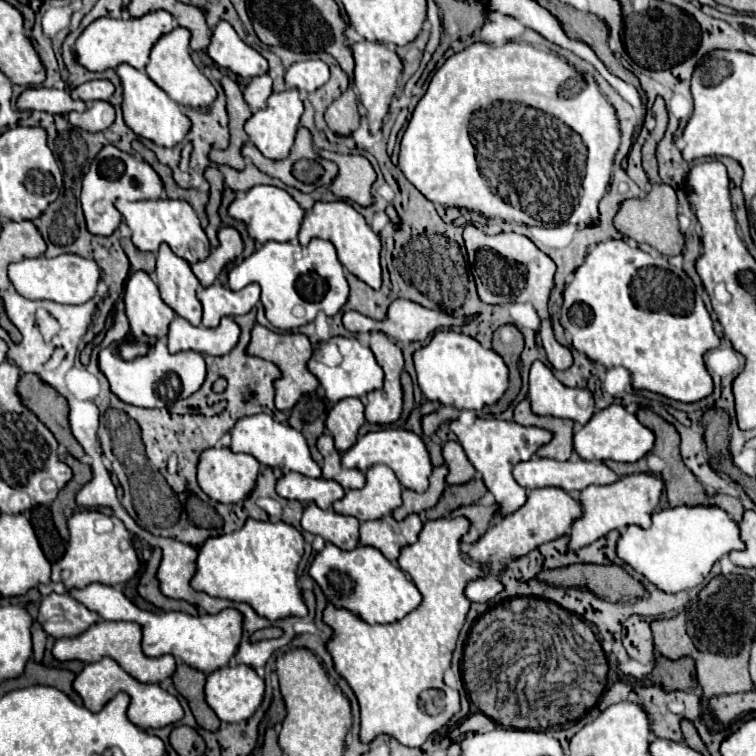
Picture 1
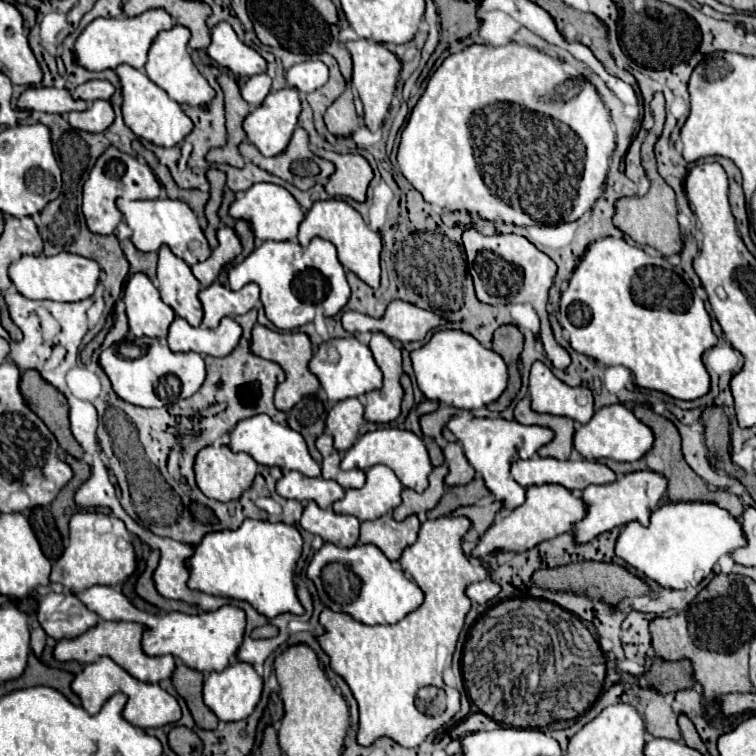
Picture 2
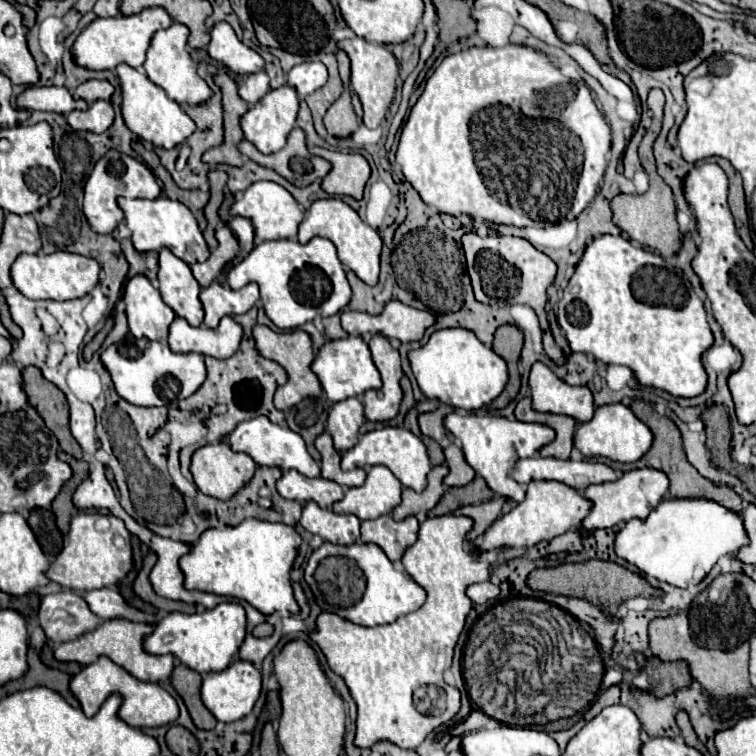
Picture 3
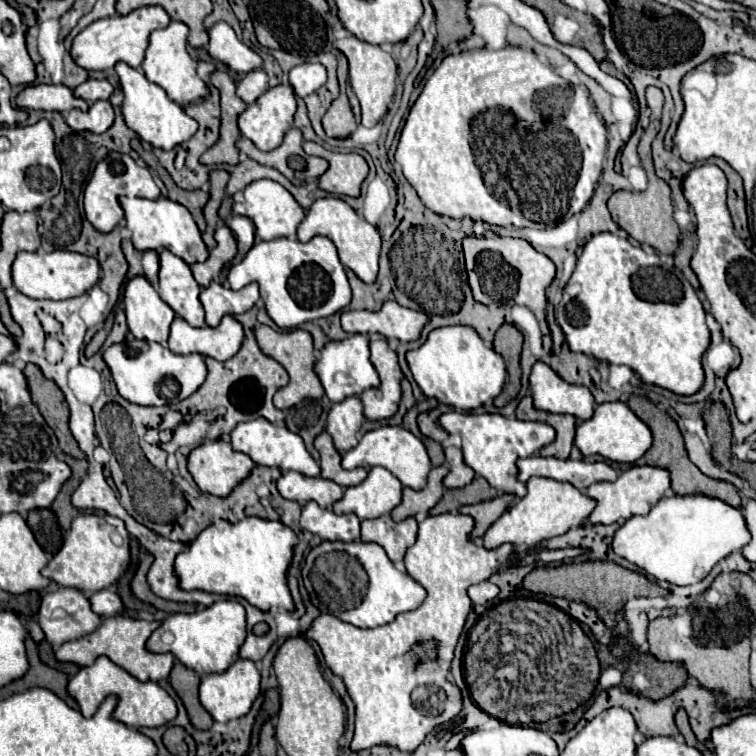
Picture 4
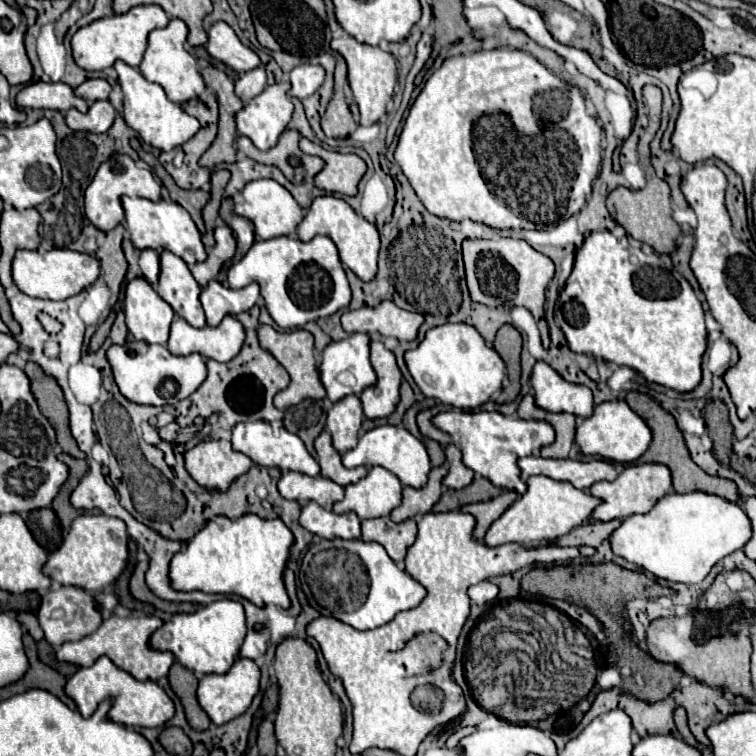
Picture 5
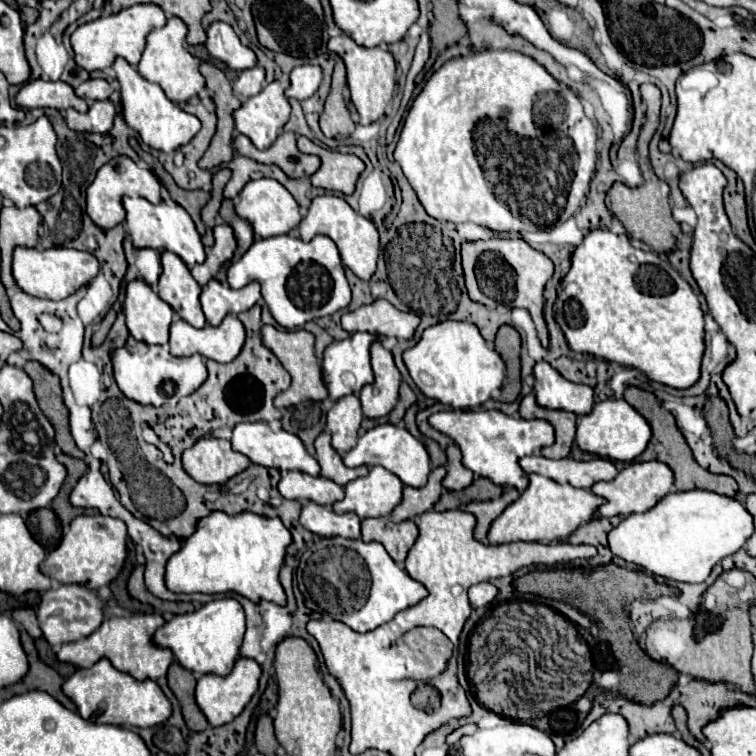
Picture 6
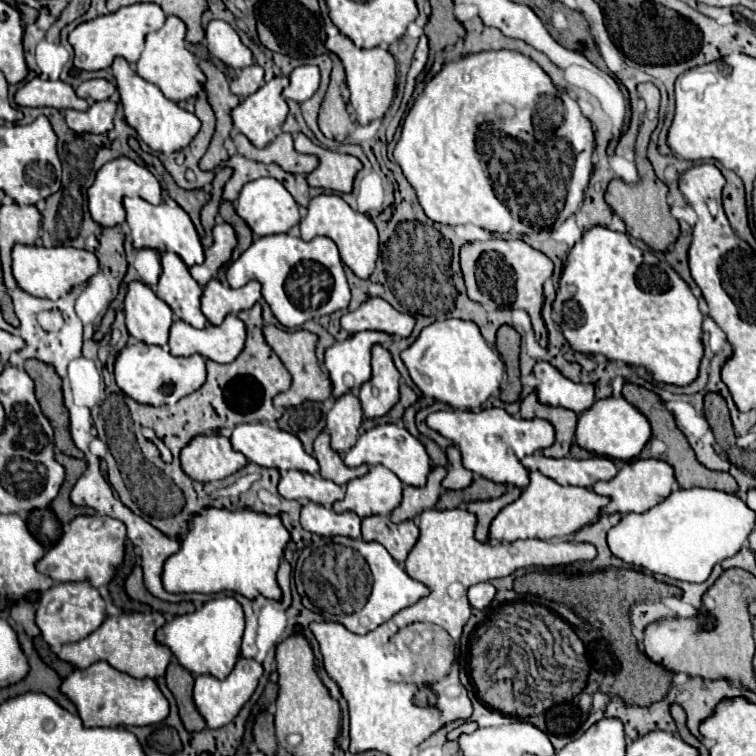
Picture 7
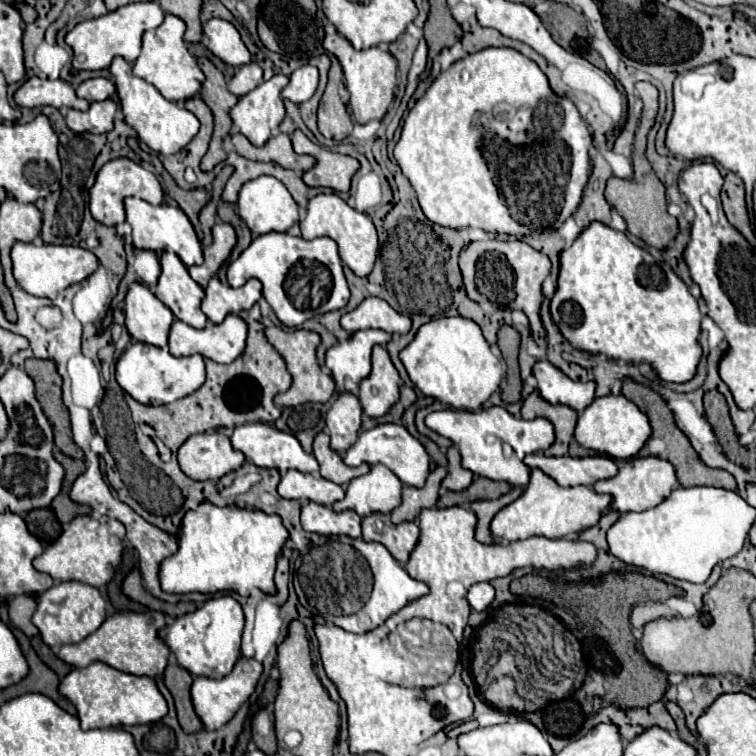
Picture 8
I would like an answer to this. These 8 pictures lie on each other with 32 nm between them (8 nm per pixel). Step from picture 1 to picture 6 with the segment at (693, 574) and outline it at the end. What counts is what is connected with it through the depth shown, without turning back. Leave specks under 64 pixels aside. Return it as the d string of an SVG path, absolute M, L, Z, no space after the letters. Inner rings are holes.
M696 488L672 492L652 510L626 516L608 532L608 544L614 556L620 556L656 576L678 582L704 582L716 562L736 554L744 546L752 528L752 514L740 500Z

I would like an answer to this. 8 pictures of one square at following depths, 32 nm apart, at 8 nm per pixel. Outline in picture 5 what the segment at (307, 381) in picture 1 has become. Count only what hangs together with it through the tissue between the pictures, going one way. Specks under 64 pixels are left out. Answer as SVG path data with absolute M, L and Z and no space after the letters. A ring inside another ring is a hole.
M260 326L258 338L260 338L262 348L272 352L272 356L276 356L276 360L288 370L288 374L292 378L290 386L274 396L276 408L284 410L288 406L294 406L294 404L306 400L306 398L312 398L312 400L326 398L326 388L320 380L318 364L314 358L314 336L310 332L306 332L306 330L274 330L272 326Z

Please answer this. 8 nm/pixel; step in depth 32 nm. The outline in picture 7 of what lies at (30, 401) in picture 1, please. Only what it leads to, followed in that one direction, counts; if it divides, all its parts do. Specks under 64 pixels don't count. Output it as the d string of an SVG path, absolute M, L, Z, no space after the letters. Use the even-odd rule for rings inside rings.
M26 360L24 370L36 384L36 398L42 406L44 416L50 420L54 428L54 442L56 446L72 456L72 458L84 458L84 452L76 448L72 436L70 436L70 420L68 410L62 402L62 380L56 374L56 370L40 360Z

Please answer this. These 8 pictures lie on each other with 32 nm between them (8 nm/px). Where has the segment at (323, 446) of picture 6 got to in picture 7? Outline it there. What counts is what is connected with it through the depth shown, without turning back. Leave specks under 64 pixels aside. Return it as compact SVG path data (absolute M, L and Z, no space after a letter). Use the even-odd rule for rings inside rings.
M320 432L314 440L314 458L320 464L320 476L326 480L332 480L334 484L348 484L352 478L364 476L368 472L368 466L362 464L358 468L348 468L340 454L330 448L330 436L326 432Z

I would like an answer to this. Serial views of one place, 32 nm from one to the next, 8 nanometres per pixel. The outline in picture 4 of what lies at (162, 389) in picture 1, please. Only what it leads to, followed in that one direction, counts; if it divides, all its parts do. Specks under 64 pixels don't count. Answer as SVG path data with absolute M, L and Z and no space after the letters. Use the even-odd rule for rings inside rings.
M128 340L124 344L112 344L104 350L104 360L112 372L118 392L134 404L142 406L170 406L190 394L194 394L206 380L206 364L200 354L172 354L162 344L152 344L144 340Z

